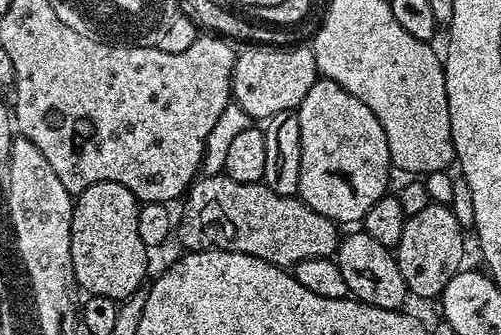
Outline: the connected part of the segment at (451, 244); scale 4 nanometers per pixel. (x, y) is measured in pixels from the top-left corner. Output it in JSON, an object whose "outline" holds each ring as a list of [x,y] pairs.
{"outline":[[[425,203],[416,214],[405,216],[402,239],[394,247],[398,271],[406,279],[409,294],[415,297],[439,298],[446,283],[460,272],[464,261],[466,230],[454,219],[454,211],[447,204]]]}

